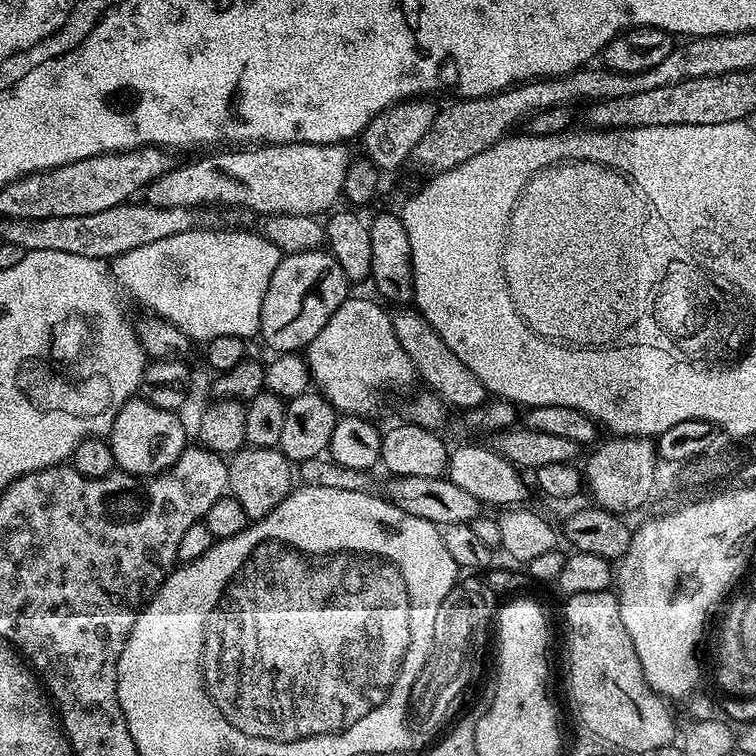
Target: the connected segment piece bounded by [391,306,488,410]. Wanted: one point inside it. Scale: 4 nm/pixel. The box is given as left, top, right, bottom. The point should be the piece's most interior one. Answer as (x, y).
(443, 373)

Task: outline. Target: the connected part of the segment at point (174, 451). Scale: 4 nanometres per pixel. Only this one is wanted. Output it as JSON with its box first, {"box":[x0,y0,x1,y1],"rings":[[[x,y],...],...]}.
{"box":[106,398,190,478],"rings":[[[143,398],[125,402],[122,410],[118,410],[118,418],[114,418],[112,431],[106,437],[116,459],[116,468],[141,478],[165,472],[179,456],[185,455],[188,436],[190,440],[189,429],[188,432],[184,429],[178,417],[176,412],[162,410]]]}

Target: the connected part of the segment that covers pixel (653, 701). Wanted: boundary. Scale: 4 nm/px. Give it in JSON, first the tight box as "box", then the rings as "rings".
{"box":[564,591,678,754],"rings":[[[615,591],[574,593],[564,601],[564,620],[568,623],[568,696],[576,707],[576,716],[583,727],[593,732],[605,745],[613,744],[624,752],[655,754],[659,748],[673,743],[678,736],[676,720],[667,708],[665,697],[660,696],[646,682],[642,662],[634,651],[634,642],[622,623],[622,610]]]}

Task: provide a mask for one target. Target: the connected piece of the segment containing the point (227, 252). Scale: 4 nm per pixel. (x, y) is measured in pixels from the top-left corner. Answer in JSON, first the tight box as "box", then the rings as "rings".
{"box":[115,229,282,342],"rings":[[[192,229],[188,233],[173,234],[149,245],[138,246],[115,258],[116,280],[126,291],[140,296],[149,313],[168,320],[193,342],[222,338],[222,334],[255,337],[260,331],[262,298],[266,298],[266,286],[270,286],[270,278],[274,278],[282,253],[259,231],[244,231]]]}

